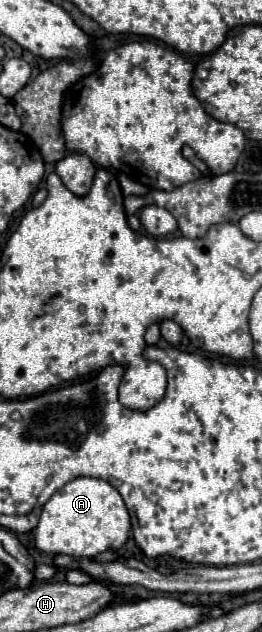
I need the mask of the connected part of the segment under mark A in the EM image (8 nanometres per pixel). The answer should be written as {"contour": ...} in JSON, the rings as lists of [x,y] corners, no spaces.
{"contour":[[[78,477],[58,489],[42,507],[36,527],[36,547],[44,553],[94,557],[104,551],[120,551],[130,535],[130,515],[120,493],[104,479]]]}

